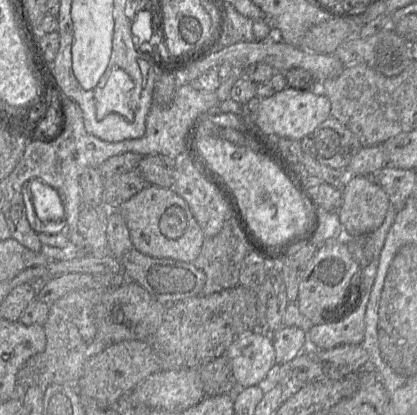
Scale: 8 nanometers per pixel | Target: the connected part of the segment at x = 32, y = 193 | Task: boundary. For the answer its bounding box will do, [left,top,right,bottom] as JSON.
[22,178,64,222]

